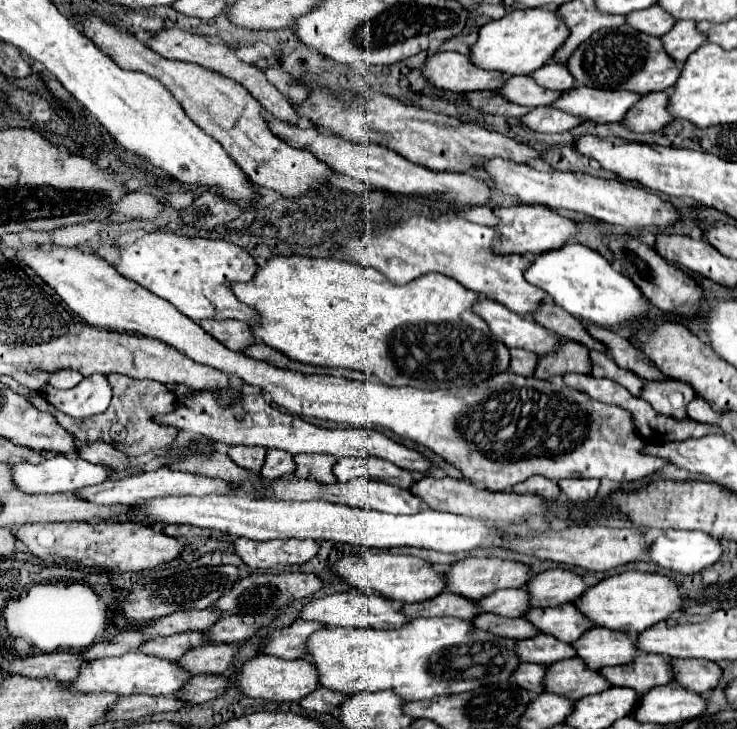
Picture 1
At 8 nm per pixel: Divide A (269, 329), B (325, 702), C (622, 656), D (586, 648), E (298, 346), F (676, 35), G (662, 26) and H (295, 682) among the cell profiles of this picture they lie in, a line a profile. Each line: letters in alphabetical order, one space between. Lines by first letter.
A E
B
C D
F
G
H

